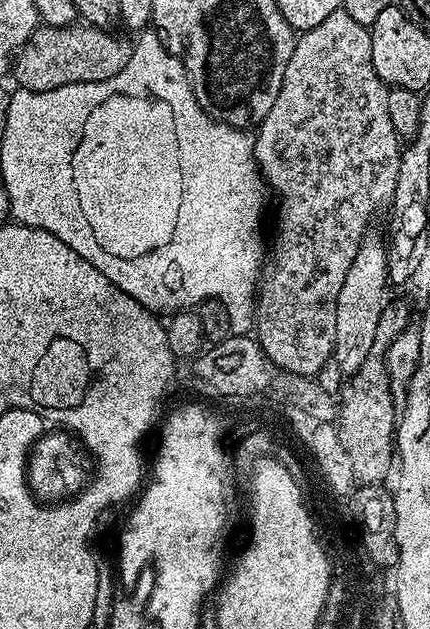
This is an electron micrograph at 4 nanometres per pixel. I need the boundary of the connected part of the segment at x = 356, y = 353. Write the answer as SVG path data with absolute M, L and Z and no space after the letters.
M372 237L366 238L347 271L347 278L344 279L336 304L336 345L333 348L333 361L345 373L344 376L352 376L370 354L376 328L379 327L379 318L387 304L387 291L389 284L385 245Z

